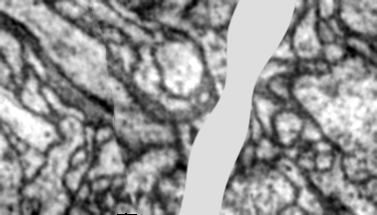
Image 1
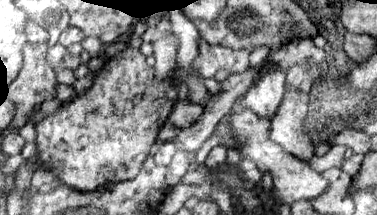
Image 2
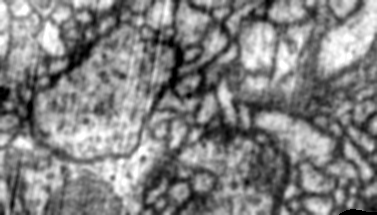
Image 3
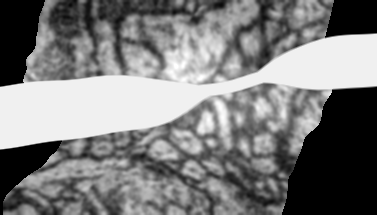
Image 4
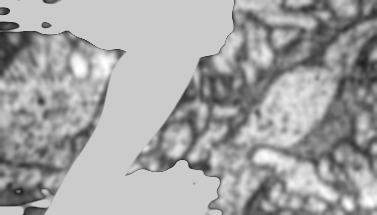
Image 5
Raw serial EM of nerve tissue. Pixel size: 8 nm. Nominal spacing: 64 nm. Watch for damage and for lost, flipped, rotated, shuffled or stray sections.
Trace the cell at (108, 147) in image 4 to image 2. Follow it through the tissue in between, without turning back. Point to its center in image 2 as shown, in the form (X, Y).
(213, 58)

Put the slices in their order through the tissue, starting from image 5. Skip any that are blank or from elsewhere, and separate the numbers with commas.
5, 1, 3, 2, 4

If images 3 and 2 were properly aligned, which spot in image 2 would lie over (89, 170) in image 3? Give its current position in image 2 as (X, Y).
(89, 194)

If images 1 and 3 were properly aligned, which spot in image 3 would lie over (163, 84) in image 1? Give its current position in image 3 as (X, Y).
(270, 53)

